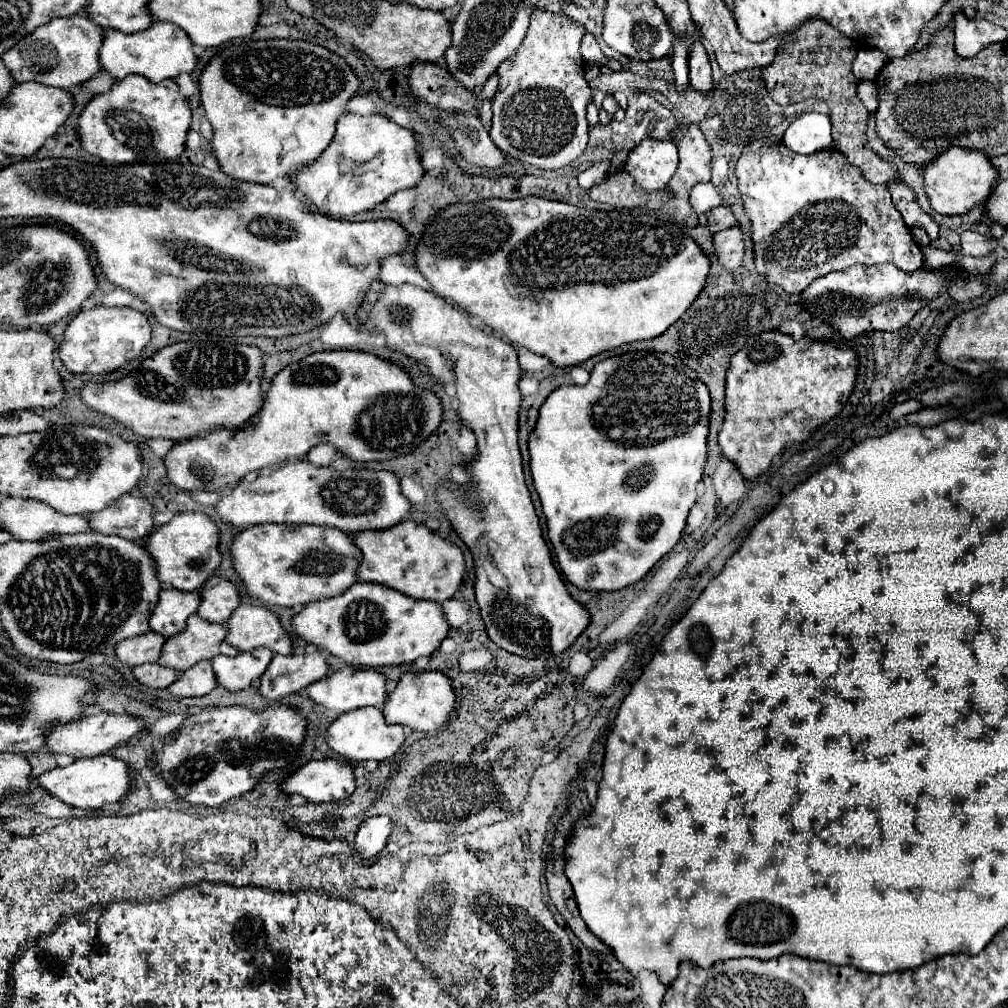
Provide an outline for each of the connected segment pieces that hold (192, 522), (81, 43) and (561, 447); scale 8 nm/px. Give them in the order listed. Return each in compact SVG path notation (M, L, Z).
M177 513L169 523L155 527L149 537L145 537L145 551L155 561L157 579L161 587L173 587L179 591L197 591L203 581L217 569L219 555L219 529L203 513Z
M83 15L73 17L57 17L51 19L47 25L41 25L29 37L23 37L13 49L1 55L1 61L11 71L15 83L37 81L49 87L71 89L87 79L91 79L101 67L97 61L97 51L103 41L103 29L93 25Z
M629 351L619 357L603 359L599 361L593 371L591 379L587 385L577 387L577 385L561 385L557 387L541 405L537 423L529 435L529 455L531 455L531 475L535 489L541 499L541 507L547 519L547 535L553 545L559 569L567 577L571 585L577 589L587 589L587 591L619 591L625 589L637 581L641 581L651 567L667 555L675 543L681 537L681 531L685 527L685 519L689 509L697 501L697 483L701 481L703 475L703 465L707 457L707 421L709 421L709 391L707 387L695 377L695 371L687 369L679 359L669 357L667 353L659 351Z

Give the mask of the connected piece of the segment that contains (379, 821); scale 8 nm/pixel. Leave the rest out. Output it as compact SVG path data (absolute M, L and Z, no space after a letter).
M379 815L363 821L355 835L355 851L363 859L371 859L379 855L387 845L389 833L391 833L391 819L387 815Z

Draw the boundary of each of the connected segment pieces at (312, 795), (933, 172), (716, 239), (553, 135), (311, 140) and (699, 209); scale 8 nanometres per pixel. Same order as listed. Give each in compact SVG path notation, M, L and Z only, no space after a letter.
M339 759L309 761L279 781L285 795L301 795L307 803L347 799L355 789L353 767Z
M949 147L929 163L925 163L919 169L923 177L923 189L927 193L931 209L935 209L941 215L963 215L967 213L975 203L983 201L993 187L993 181L999 177L997 171L991 167L989 159L975 149L961 149L961 147Z
M731 227L731 229L715 233L713 235L713 247L715 247L715 257L717 257L719 265L723 265L727 271L741 267L743 235L741 235L739 227Z
M533 9L523 45L497 69L499 89L491 101L493 143L509 157L539 169L561 169L587 147L587 105L592 101L579 53L585 27L565 15Z
M247 39L219 49L199 75L199 89L205 119L213 127L209 143L221 171L227 177L247 183L271 183L277 177L289 177L327 149L335 135L335 123L345 113L345 103L355 95L357 87L359 79L345 59L313 43Z
M697 183L693 189L691 189L691 195L689 195L689 201L695 209L697 215L701 213L707 213L711 211L713 207L721 205L721 197L719 193L715 191L715 187L711 183Z

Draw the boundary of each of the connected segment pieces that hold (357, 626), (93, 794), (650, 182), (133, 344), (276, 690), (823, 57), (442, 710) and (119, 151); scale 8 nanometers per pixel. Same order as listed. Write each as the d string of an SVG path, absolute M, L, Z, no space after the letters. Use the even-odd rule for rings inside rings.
M355 581L337 597L307 603L293 615L291 629L299 639L353 667L385 667L413 663L417 657L429 657L447 637L449 623L439 603L415 601L389 587Z
M99 755L99 757L77 759L67 767L55 767L51 771L45 771L37 777L37 781L45 791L49 791L53 797L61 799L67 805L73 805L77 809L99 809L103 803L119 801L127 793L131 777L127 763L111 755Z
M643 139L641 145L629 153L623 171L633 177L635 185L643 191L653 193L669 183L678 162L678 151L673 141Z
M105 307L81 309L65 329L63 343L59 345L59 357L71 373L107 373L123 367L127 361L139 357L141 349L151 339L151 325L145 313L129 307Z
M319 651L309 655L275 655L261 677L259 693L269 701L279 701L323 679L327 671L329 665Z
M809 19L795 31L787 33L787 41L783 41L777 49L773 63L761 69L761 77L765 81L767 93L779 105L791 105L803 99L821 99L829 105L829 117L833 123L833 147L845 155L845 159L857 167L863 177L871 183L889 183L895 181L895 169L891 163L877 157L865 141L867 127L867 107L861 103L857 95L859 79L853 75L851 65L857 55L855 43L827 25L823 19Z
M441 671L403 673L397 681L395 691L387 693L387 699L383 705L383 715L387 723L399 723L403 727L409 727L413 731L423 731L423 733L431 733L439 729L453 711L455 711L455 693L449 677L445 677Z
M127 75L123 81L113 83L113 87L111 87L107 93L95 95L95 97L83 107L83 111L81 111L81 115L79 115L79 121L77 121L79 139L81 139L83 149L85 149L87 153L91 153L91 155L103 159L104 162L119 164L155 163L155 161L161 161L161 159L177 159L177 157L183 153L183 149L185 149L185 135L187 135L187 131L189 131L189 125L191 125L191 111L189 111L189 107L187 107L187 101L185 101L183 95L179 93L179 87L177 87L175 81L173 81L173 79L165 79L165 81L161 81L161 83L151 83L151 81L147 81L145 77L139 77L139 75Z

